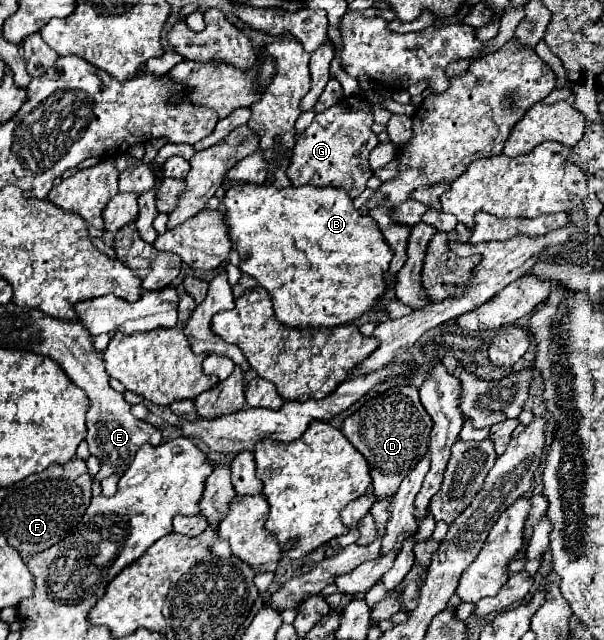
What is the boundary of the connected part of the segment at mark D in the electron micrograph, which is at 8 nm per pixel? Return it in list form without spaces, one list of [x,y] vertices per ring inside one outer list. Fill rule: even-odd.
[[[405,384],[387,390],[387,394],[377,394],[365,402],[355,414],[343,420],[341,432],[367,460],[373,480],[371,494],[377,502],[381,498],[389,498],[389,494],[395,494],[401,480],[409,476],[417,462],[427,454],[431,418],[419,402],[417,388],[413,384]]]

